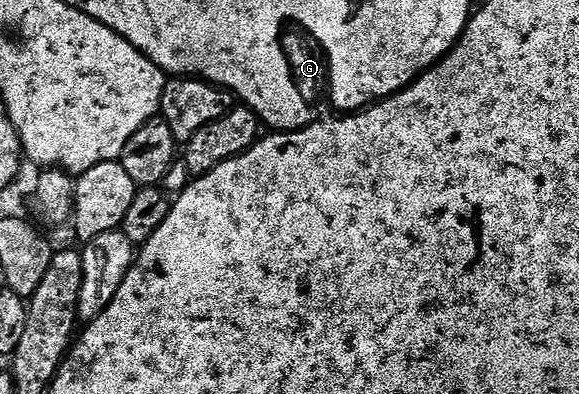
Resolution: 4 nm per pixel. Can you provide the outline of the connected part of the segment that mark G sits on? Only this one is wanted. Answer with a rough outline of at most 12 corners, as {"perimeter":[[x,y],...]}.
{"perimeter":[[277,22],[277,50],[305,106],[305,126],[358,118],[409,86],[361,106],[337,102],[333,54],[301,22]]}

